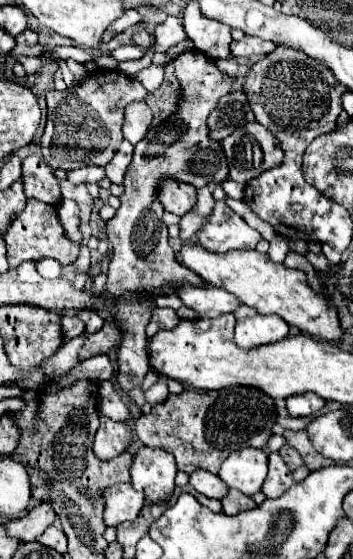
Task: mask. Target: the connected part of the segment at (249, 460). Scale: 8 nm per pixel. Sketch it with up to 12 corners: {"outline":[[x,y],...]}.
{"outline":[[231,452],[219,478],[247,496],[261,490],[267,452]]}

